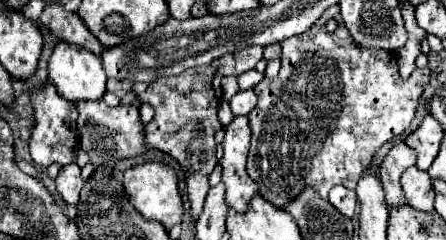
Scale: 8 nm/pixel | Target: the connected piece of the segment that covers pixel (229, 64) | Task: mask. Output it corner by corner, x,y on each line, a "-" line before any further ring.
244,47
240,51
222,55
220,59
210,63
214,71
196,71
188,69
178,77
158,79
156,83
148,85
148,89
138,97
140,103
148,103
154,109
154,119
146,125
146,141
164,153
170,153
186,171
188,183
188,199
192,207
192,215
198,219
206,193
210,189
208,175
218,165
216,161
216,141
214,135
222,129
218,119
218,105
222,101
220,79
226,75
242,75
256,67
256,63
264,57
264,47

